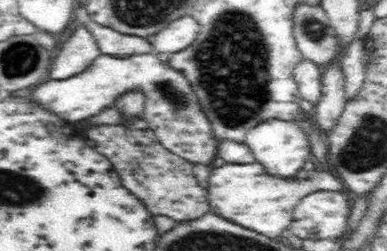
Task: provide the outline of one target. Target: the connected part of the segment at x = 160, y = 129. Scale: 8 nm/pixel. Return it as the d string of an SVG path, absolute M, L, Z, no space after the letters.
M152 53L128 57L100 54L83 72L63 80L47 79L28 98L75 125L111 107L114 100L122 94L139 91L145 97L145 110L139 118L147 120L159 142L167 150L189 162L212 166L217 157L217 137L211 134L211 126L207 126L203 110L199 110L199 102L195 102L197 94L193 94L193 90L187 90L187 82L183 82L183 78L179 78L179 74L169 68L167 61L161 61Z

